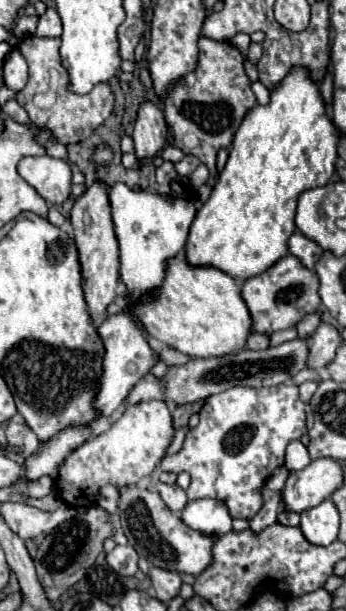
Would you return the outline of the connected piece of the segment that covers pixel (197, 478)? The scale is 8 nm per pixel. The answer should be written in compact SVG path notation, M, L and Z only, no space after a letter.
M235 386L209 396L199 416L201 420L187 432L183 448L173 456L165 456L161 468L191 474L189 500L217 498L227 504L233 518L253 518L263 506L261 488L267 476L285 462L285 446L307 432L305 404L299 400L297 386Z

